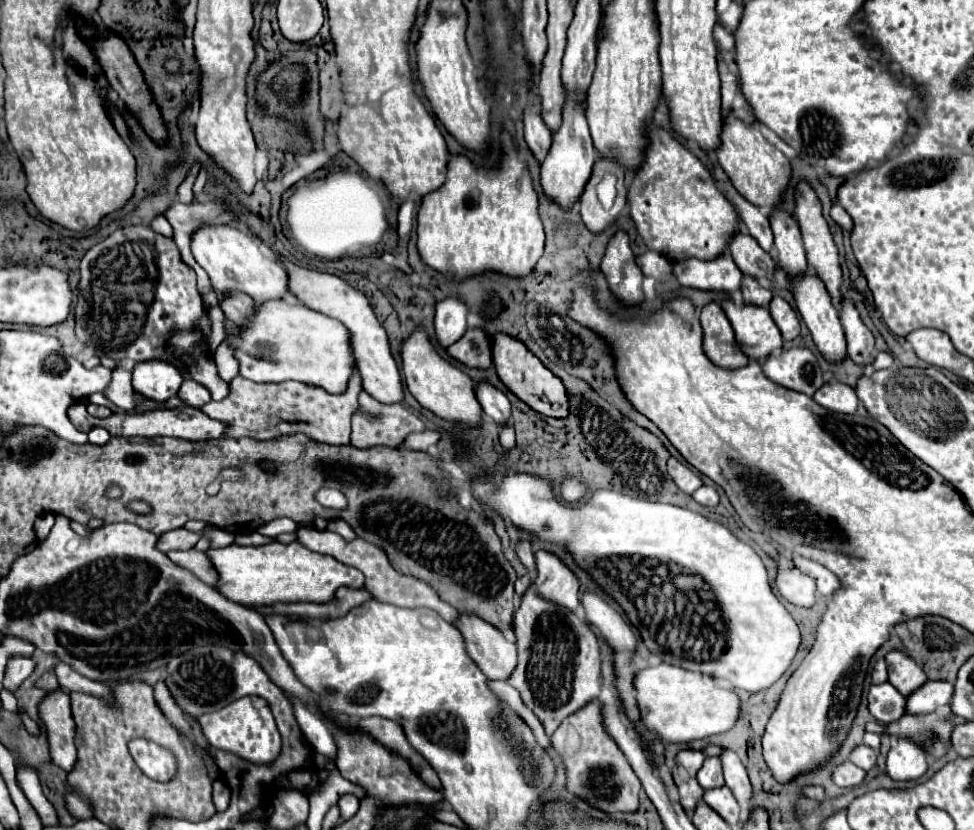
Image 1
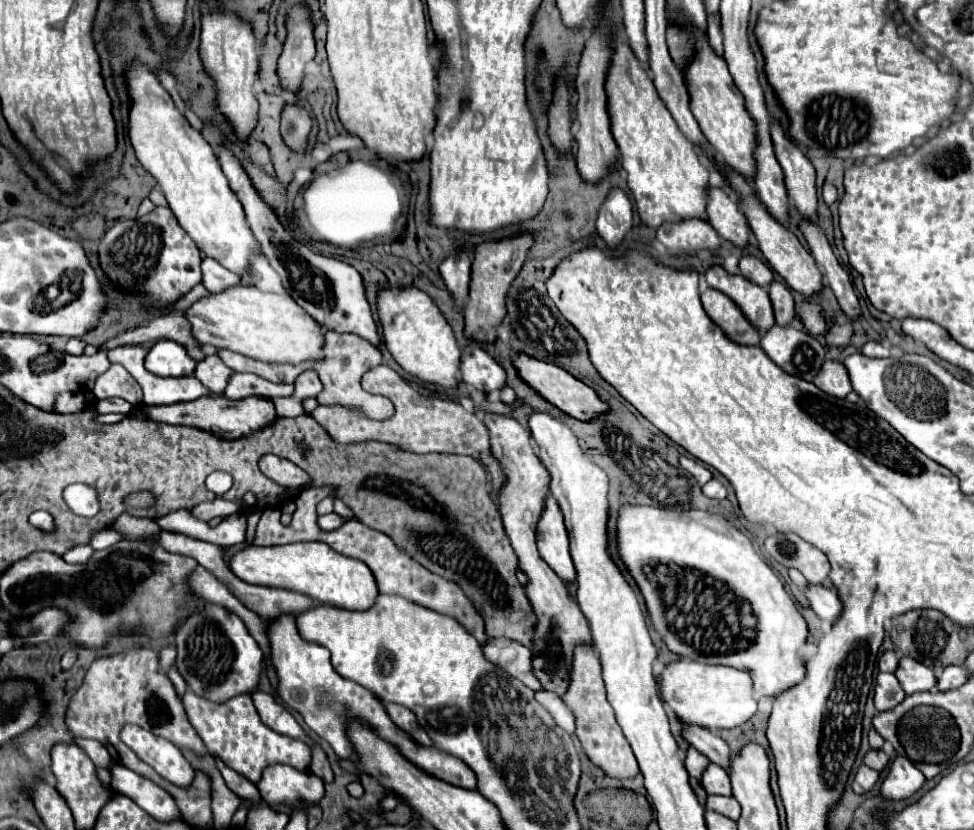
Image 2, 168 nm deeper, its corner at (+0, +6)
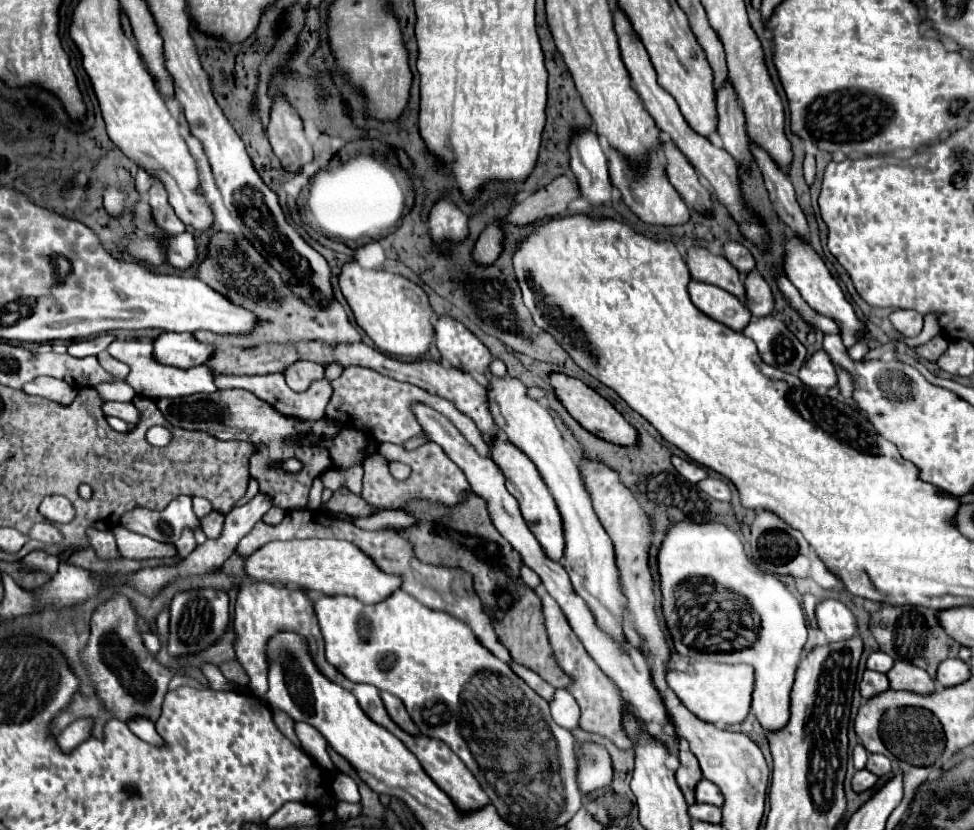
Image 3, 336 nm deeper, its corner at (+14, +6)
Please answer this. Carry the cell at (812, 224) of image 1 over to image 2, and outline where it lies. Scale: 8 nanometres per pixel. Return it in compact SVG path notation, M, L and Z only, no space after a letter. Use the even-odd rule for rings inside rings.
M773 124L771 138L773 138L777 160L785 174L785 186L793 208L803 216L803 220L817 222L817 186L815 186L813 164L785 136L779 124Z

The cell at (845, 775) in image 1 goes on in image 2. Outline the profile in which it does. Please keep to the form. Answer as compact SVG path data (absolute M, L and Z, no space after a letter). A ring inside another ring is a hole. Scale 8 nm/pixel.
M861 764L857 774L855 774L855 778L853 778L853 790L857 794L863 794L863 792L867 792L877 782L877 778L879 778L879 774L875 770L871 770L869 766Z

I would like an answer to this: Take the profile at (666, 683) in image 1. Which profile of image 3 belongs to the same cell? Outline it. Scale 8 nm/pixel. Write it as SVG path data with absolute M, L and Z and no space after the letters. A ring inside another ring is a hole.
M697 662L693 668L679 672L671 670L667 674L667 684L681 698L681 702L697 718L711 724L739 724L747 718L751 710L751 694L755 684L755 670L751 664L717 664L717 662Z

